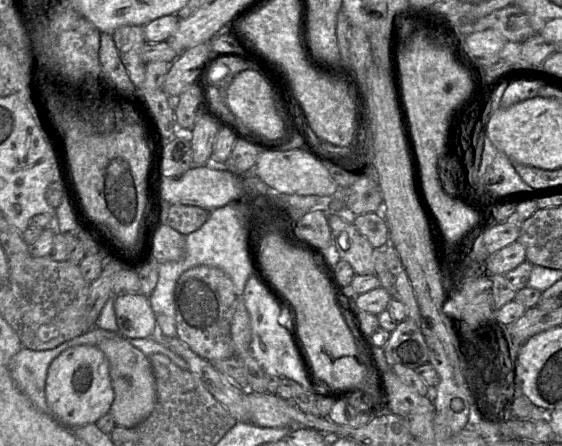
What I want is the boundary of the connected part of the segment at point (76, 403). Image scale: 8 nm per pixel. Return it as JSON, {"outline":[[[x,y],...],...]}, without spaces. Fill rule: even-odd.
{"outline":[[[78,345],[64,350],[49,365],[46,379],[46,400],[52,416],[64,427],[93,424],[108,412],[114,390],[105,354],[91,345]]]}

